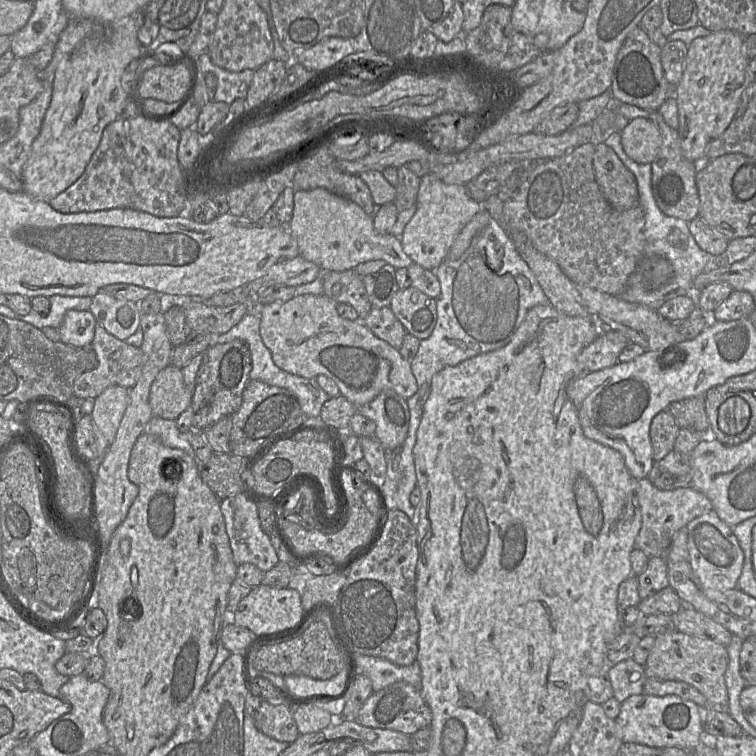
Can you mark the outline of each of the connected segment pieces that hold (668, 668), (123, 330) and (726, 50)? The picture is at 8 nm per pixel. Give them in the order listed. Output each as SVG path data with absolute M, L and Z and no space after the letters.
M671 631L655 636L654 645L644 664L644 672L648 678L685 682L696 688L710 707L725 709L728 701L724 679L727 666L728 652L725 646L709 639Z
M99 292L92 297L89 310L97 322L119 340L125 341L140 327L140 303Z
M732 30L711 32L694 39L687 48L683 74L674 87L677 101L680 138L683 156L700 164L705 159L708 144L729 126L737 112L741 97L752 82L749 59L743 54L744 36Z

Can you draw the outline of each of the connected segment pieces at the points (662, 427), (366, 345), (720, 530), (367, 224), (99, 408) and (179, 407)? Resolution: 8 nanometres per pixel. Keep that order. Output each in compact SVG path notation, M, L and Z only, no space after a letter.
M662 410L653 417L649 434L654 461L661 460L674 450L679 429L674 417L668 410Z
M321 295L295 296L287 302L274 302L260 306L260 335L270 350L272 359L280 369L304 378L325 375L331 378L356 408L371 402L383 389L390 388L405 400L412 397L418 389L411 369L411 362L402 357L399 350L386 341L376 337L359 319L348 320L337 312L337 302Z
M714 509L690 521L688 532L689 564L703 590L726 592L737 588L744 565L744 552L733 531Z
M325 188L295 191L292 219L288 225L283 226L286 226L296 239L299 255L318 265L322 271L346 271L372 260L384 260L395 269L408 268L413 263L403 250L401 237L396 237L392 233L380 234L374 228L373 217L359 205Z
M112 385L95 399L91 416L99 431L109 442L109 446L115 439L129 403L129 390L119 385Z
M169 364L161 370L150 387L149 404L153 416L176 420L192 401L181 368Z

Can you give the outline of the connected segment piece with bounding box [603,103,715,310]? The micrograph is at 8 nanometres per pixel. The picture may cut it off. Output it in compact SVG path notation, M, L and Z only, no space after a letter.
M617 103L617 115L613 124L615 131L611 131L603 143L612 148L624 165L634 174L639 193L639 205L645 213L645 247L619 297L658 310L666 301L679 295L690 294L693 291L694 279L708 270L715 256L698 246L690 233L688 222L667 216L659 209L651 187L651 164L636 163L627 156L622 148L620 132L624 127L634 118L649 118L651 114L634 105Z

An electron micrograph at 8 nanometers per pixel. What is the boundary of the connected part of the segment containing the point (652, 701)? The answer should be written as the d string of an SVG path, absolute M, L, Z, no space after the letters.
M632 695L621 703L615 722L624 743L637 743L658 749L680 748L693 755L694 749L704 739L703 710L694 702L676 695Z

